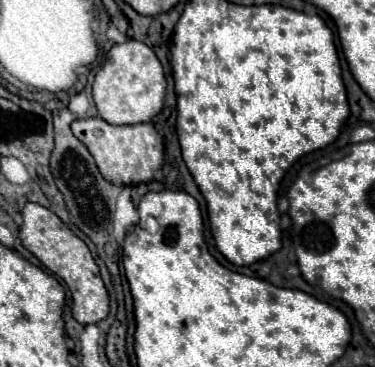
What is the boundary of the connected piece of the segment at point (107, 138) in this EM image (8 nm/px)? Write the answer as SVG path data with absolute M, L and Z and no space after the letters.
M100 117L76 119L72 123L72 133L88 147L100 173L118 185L136 185L150 181L154 173L164 163L164 143L162 135L156 131L152 123L136 123L136 125L110 125Z

